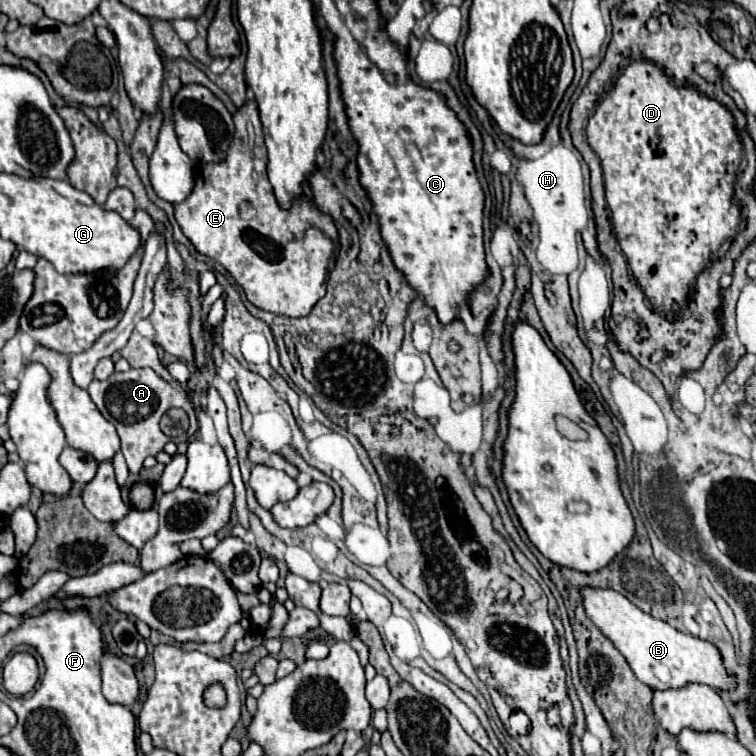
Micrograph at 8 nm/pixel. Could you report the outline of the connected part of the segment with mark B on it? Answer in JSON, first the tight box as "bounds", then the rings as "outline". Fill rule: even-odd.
{"bounds":[584,589,736,691],"outline":[[[584,589],[584,607],[598,629],[626,657],[634,675],[652,689],[680,689],[688,681],[708,685],[714,691],[736,689],[736,675],[726,669],[720,649],[700,637],[676,631],[668,623],[640,611],[624,595],[612,589]]]}

